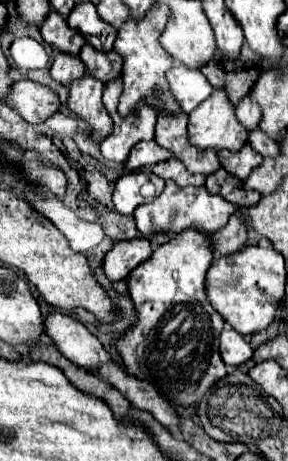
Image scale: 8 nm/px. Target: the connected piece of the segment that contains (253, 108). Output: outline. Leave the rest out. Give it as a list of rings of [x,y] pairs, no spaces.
[[[245,96],[245,100],[241,100],[241,104],[237,104],[237,118],[243,126],[247,126],[247,130],[253,130],[259,120],[261,120],[261,108],[259,104],[249,96]]]

